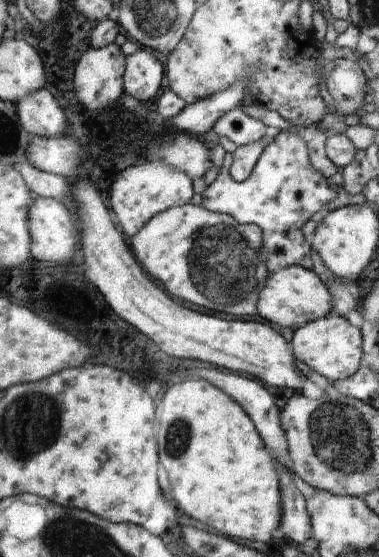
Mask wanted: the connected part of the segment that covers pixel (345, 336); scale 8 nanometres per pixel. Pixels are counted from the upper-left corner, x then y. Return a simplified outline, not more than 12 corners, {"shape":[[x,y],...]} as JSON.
{"shape":[[344,317],[294,330],[298,361],[330,383],[362,363],[363,335]]}

